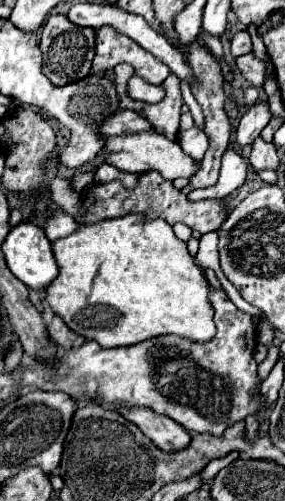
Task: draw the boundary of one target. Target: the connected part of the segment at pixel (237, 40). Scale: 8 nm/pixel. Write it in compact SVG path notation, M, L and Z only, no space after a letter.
M239 31L233 39L231 39L231 53L233 57L239 57L243 53L251 51L251 37L247 31Z

